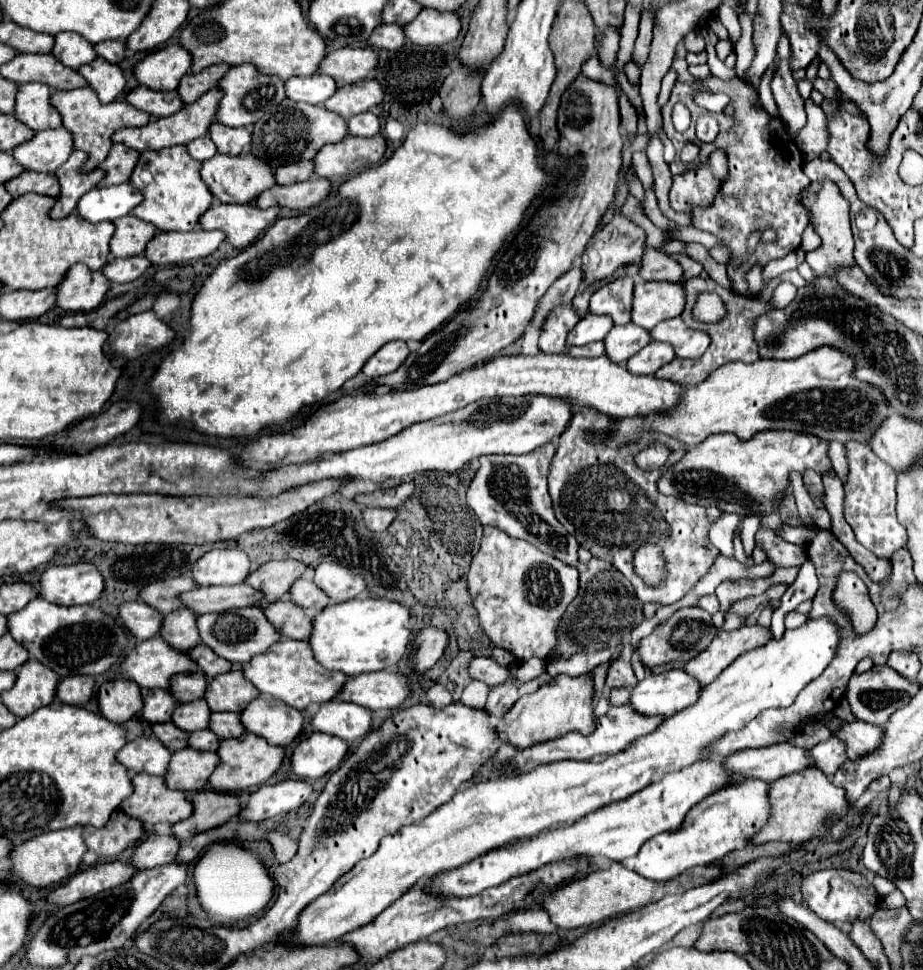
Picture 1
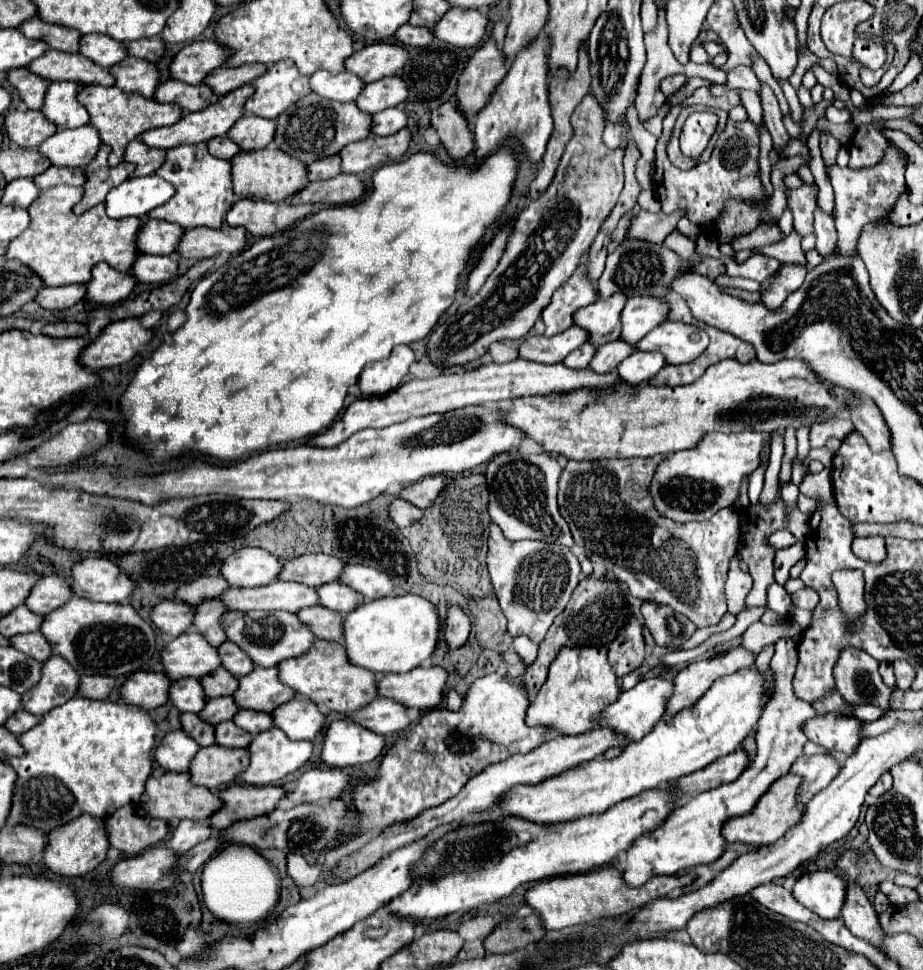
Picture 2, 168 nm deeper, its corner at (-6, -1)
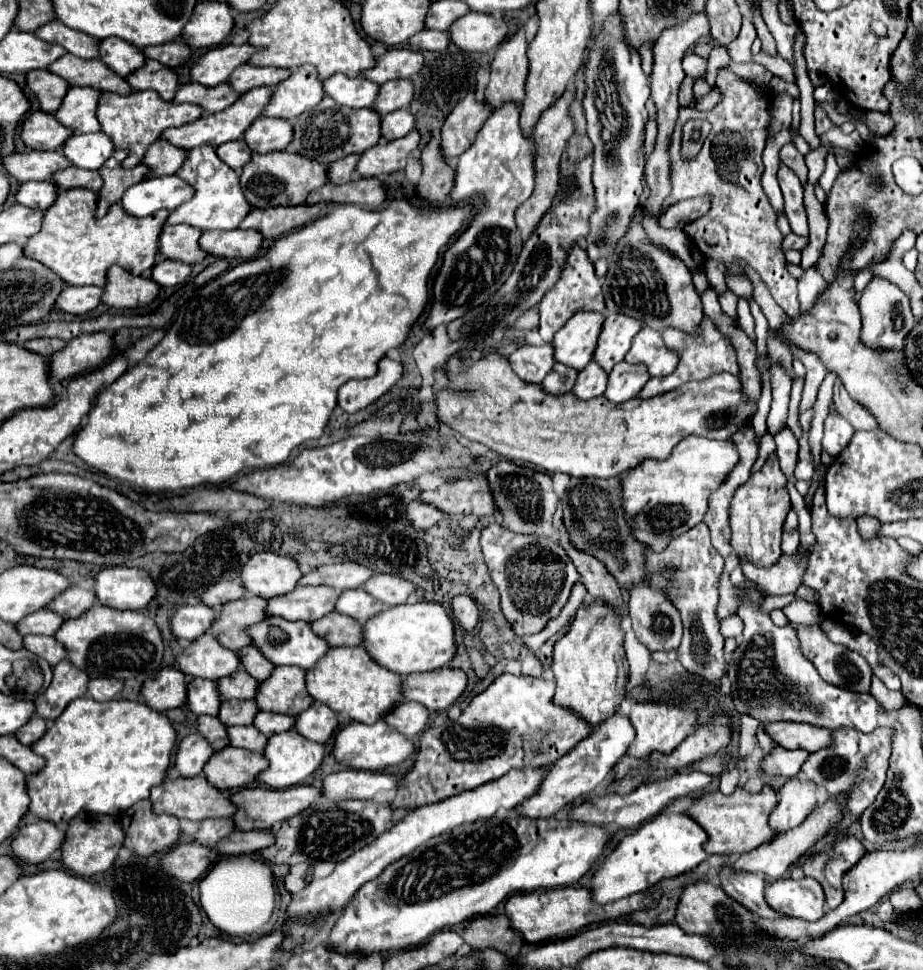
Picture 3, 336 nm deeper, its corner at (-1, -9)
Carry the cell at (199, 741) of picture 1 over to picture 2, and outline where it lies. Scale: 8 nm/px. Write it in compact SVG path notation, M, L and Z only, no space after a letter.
M227 720L227 722L221 722L219 726L215 726L215 740L221 746L247 748L251 742L251 734L247 734L245 730L239 730L239 726L235 726L235 722Z

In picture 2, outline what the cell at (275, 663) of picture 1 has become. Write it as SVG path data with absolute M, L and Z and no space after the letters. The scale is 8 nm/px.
M315 640L307 654L279 664L279 678L317 706L325 706L327 710L339 714L361 710L379 696L375 674L371 674L371 670L363 670L361 666L351 666L351 662L347 662L347 654L343 654L343 644L339 642Z

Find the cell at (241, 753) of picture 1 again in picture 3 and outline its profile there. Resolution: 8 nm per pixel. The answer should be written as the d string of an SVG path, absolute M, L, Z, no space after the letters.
M288 730L288 732L272 734L268 738L268 744L264 748L264 758L268 760L268 768L256 776L256 782L266 784L268 788L280 790L280 788L290 788L304 782L322 764L324 746L302 738L296 730Z

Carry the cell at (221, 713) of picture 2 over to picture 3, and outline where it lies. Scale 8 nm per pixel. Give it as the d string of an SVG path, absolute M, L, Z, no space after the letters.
M226 700L220 706L218 718L224 726L248 726L254 720L254 714L258 708L254 706L254 700Z

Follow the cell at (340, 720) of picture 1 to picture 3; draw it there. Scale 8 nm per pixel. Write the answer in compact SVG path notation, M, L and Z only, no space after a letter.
M400 702L400 704L396 704L396 708L392 712L384 714L382 720L388 726L392 726L394 730L398 730L400 734L404 734L406 738L412 738L412 736L420 734L422 730L426 730L428 716L430 716L430 712L422 704Z

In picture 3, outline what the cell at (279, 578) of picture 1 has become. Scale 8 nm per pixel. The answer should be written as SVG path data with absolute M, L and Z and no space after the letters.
M342 562L342 564L328 564L328 566L318 566L316 570L304 574L298 582L298 586L330 586L336 592L348 590L348 588L358 588L366 578L370 578L374 572L366 570L366 566L358 566L354 562Z

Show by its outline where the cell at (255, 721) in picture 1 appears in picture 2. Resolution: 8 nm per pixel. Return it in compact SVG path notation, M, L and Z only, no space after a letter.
M295 696L273 712L275 726L291 740L313 740L325 728L325 714L309 698Z

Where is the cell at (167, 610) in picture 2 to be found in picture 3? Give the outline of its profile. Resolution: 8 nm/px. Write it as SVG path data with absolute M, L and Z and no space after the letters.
M186 604L176 610L170 620L170 632L176 640L194 640L202 636L214 622L218 612L202 604Z

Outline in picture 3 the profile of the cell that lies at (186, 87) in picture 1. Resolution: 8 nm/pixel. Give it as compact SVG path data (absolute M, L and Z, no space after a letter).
M238 66L230 78L226 82L230 82L230 86L234 90L238 90L238 94L244 94L250 88L256 86L276 86L282 78L286 78L288 70L280 70L280 68L256 68L256 66Z

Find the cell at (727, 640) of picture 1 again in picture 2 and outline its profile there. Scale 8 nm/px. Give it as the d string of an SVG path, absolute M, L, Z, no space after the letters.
M741 646L721 654L713 656L709 660L697 660L683 670L679 670L673 678L673 694L667 698L663 720L675 718L679 710L691 708L711 686L717 678L737 672L743 666L751 666L755 662L755 656Z

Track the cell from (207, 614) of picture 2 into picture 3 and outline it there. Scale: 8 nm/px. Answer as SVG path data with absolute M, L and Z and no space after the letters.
M254 596L226 602L220 608L220 616L210 626L210 632L224 648L240 650L242 646L250 644L250 638L246 636L246 628L266 618L264 608L266 608L266 600Z

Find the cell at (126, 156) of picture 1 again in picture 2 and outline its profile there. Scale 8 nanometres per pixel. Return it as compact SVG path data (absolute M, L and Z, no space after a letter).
M133 140L125 152L125 162L131 162L137 166L131 176L155 174L155 170L163 164L163 158L165 158L165 150L147 148L147 144L141 140Z

